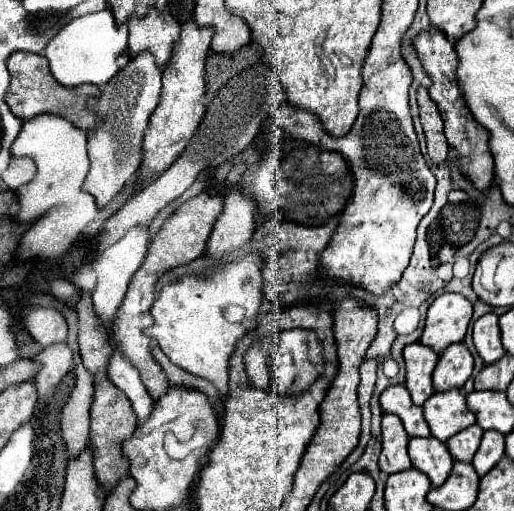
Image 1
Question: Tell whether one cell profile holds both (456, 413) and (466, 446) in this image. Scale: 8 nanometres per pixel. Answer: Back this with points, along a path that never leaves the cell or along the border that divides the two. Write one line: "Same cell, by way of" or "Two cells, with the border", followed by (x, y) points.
Two cells, with the border (446, 442), (451, 437), (454, 437), (457, 433), (460, 433), (461, 431), (463, 431), (463, 429), (467, 429), (467, 427), (474, 425), (476, 422)

